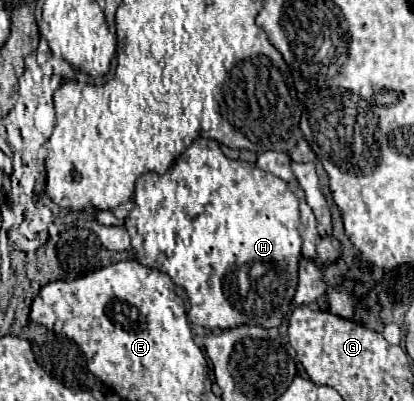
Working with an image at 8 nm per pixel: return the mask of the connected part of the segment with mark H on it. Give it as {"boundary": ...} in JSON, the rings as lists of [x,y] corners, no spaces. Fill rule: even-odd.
{"boundary":[[[201,136],[201,138],[193,140],[193,144],[175,160],[175,164],[165,174],[157,174],[157,172],[143,174],[136,182],[133,202],[135,202],[135,206],[129,212],[129,216],[125,218],[125,228],[131,236],[133,254],[143,266],[157,268],[157,270],[169,274],[173,284],[185,288],[189,304],[191,304],[191,308],[187,312],[191,324],[203,326],[205,330],[227,330],[227,328],[237,328],[237,326],[243,326],[243,324],[263,326],[263,328],[277,328],[283,322],[283,318],[287,316],[287,312],[291,308],[295,290],[297,290],[297,264],[299,264],[299,258],[301,258],[301,236],[299,236],[299,230],[297,230],[297,226],[299,226],[299,200],[291,192],[291,188],[285,180],[273,176],[271,172],[261,170],[253,162],[227,158],[221,152],[217,140]],[[145,246],[151,252],[151,258],[143,258],[143,248]]]}

